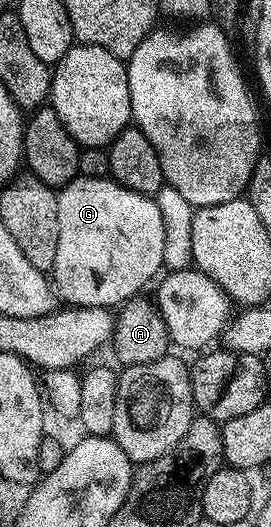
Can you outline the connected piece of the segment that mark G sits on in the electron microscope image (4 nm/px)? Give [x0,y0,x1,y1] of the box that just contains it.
[50,175,164,310]

